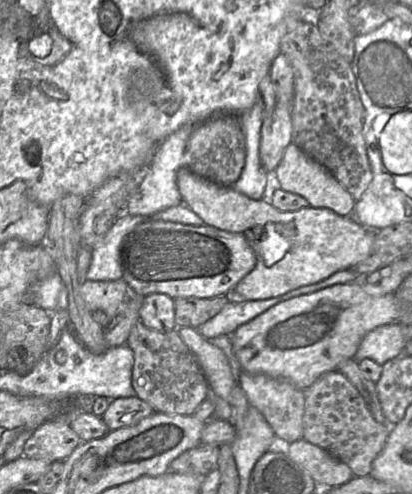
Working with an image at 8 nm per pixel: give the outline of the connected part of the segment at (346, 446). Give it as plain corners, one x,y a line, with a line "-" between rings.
339,370
321,375
311,386
303,390
305,405
303,414
303,438
331,453
347,464
355,477
369,476
372,463
384,448
390,425
377,422
356,387

